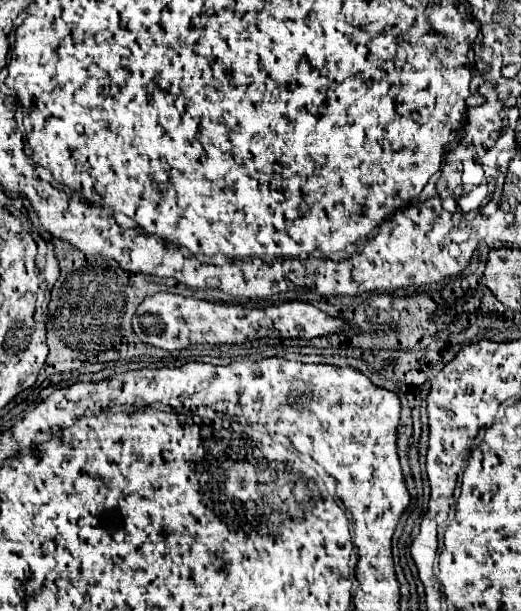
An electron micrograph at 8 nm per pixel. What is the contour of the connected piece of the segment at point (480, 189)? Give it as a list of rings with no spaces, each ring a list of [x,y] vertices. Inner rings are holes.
[[[480,184],[479,186],[475,186],[470,192],[463,195],[459,199],[458,205],[464,213],[478,210],[490,200],[488,194],[490,195],[487,184]]]

